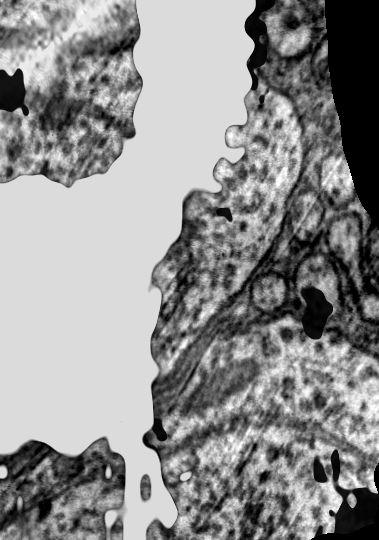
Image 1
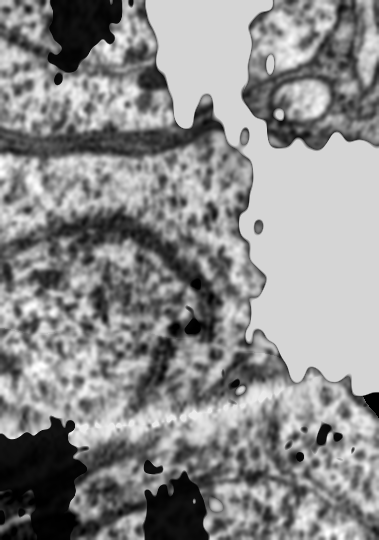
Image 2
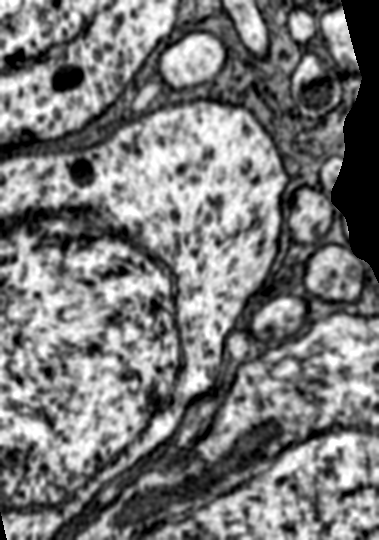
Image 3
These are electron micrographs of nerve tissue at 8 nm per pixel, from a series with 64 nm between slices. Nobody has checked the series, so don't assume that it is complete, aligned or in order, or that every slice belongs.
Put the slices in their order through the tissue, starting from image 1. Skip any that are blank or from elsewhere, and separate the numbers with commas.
1, 3, 2

